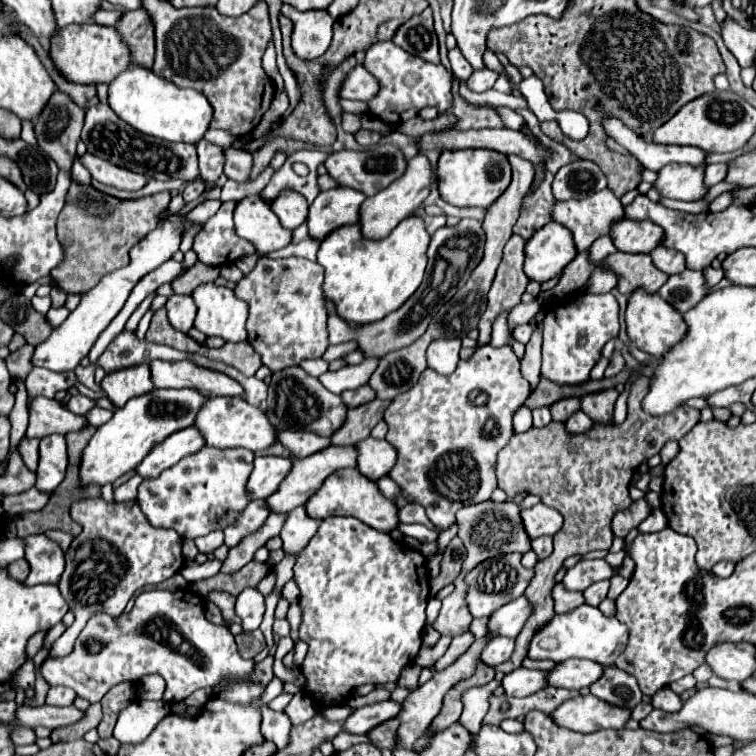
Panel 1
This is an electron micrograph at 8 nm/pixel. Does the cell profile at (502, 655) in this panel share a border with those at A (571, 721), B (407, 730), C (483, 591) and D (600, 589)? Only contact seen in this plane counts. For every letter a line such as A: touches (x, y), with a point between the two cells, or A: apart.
A: apart
B: touches (482, 648)
C: apart
D: apart

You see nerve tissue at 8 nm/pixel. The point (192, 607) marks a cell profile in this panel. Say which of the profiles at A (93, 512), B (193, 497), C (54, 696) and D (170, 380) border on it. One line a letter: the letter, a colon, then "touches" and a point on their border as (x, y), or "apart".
A: touches (83, 629)
B: apart
C: touches (66, 687)
D: apart

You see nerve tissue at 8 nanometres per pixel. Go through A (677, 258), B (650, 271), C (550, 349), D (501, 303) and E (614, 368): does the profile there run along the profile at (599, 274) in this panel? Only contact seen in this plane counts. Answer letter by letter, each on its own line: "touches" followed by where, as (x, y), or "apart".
A: apart
B: touches (613, 270)
C: touches (596, 293)
D: apart
E: apart

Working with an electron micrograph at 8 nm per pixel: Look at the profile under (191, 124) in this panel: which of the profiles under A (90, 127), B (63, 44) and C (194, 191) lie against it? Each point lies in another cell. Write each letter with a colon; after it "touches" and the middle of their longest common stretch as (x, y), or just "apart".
A: touches (144, 132)
B: touches (117, 73)
C: apart

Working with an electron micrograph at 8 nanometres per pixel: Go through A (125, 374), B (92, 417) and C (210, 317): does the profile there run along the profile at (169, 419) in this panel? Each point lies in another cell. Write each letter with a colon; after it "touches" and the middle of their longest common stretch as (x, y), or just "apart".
A: touches (136, 396)
B: touches (106, 422)
C: apart

